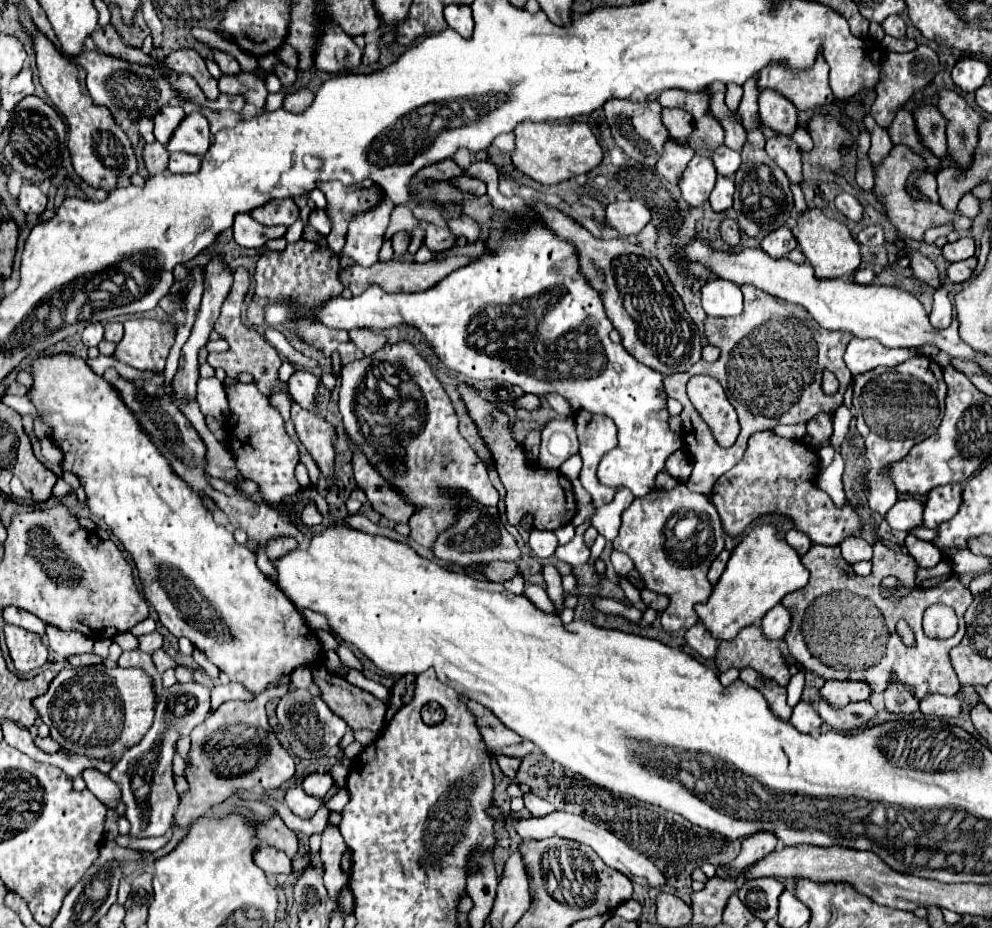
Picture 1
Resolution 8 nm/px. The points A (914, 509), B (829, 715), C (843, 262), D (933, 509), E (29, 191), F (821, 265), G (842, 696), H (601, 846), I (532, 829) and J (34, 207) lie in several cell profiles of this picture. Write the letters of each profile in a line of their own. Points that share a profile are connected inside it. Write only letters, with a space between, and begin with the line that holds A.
A
B
C F
D
E J
G
H I

